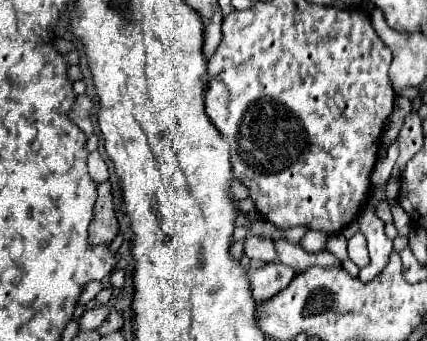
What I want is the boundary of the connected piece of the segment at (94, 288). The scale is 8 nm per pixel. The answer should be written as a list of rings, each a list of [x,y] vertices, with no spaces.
[[[91,281],[87,287],[85,287],[85,291],[81,293],[81,299],[79,299],[79,303],[81,305],[87,305],[89,301],[93,301],[95,297],[97,297],[97,293],[103,289],[103,285],[99,283],[99,281]]]

